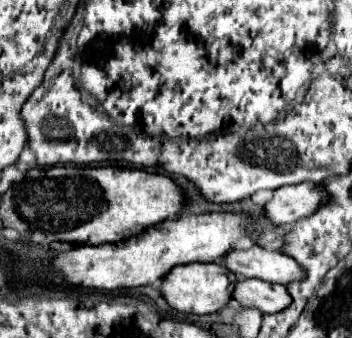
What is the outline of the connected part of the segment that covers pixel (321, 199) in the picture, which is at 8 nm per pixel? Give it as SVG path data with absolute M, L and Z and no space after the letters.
M314 182L282 186L274 190L274 196L270 202L266 202L264 212L276 226L294 224L296 220L314 214L326 202L326 196L328 194L324 192L324 188Z

